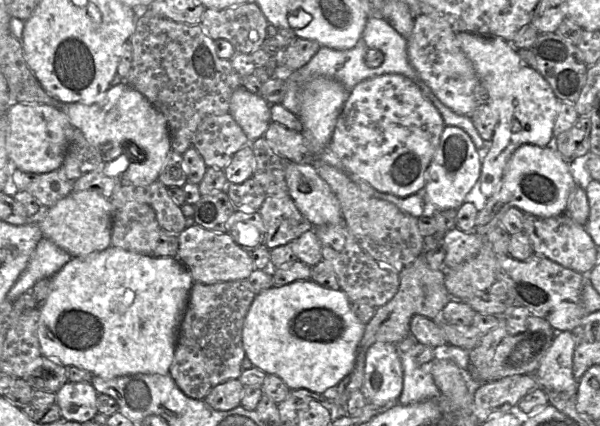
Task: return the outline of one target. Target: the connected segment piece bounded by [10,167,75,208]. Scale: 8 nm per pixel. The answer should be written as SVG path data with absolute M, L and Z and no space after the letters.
M62 167L43 174L23 172L14 168L10 178L19 191L31 194L44 208L52 207L70 194L75 181L67 178Z

